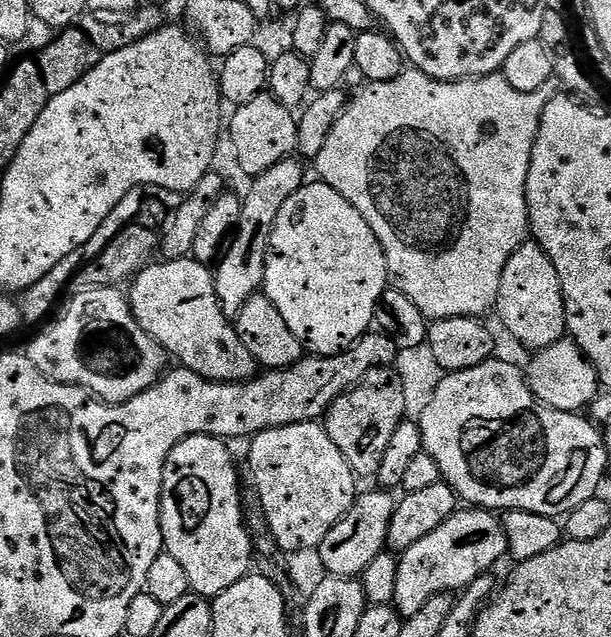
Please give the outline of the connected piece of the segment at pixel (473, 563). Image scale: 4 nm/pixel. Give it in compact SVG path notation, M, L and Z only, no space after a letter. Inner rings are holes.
M465 507L447 518L441 526L400 554L399 576L395 583L392 606L408 619L419 615L423 607L440 593L456 594L469 586L476 577L488 574L489 568L509 553L505 526L487 509Z

